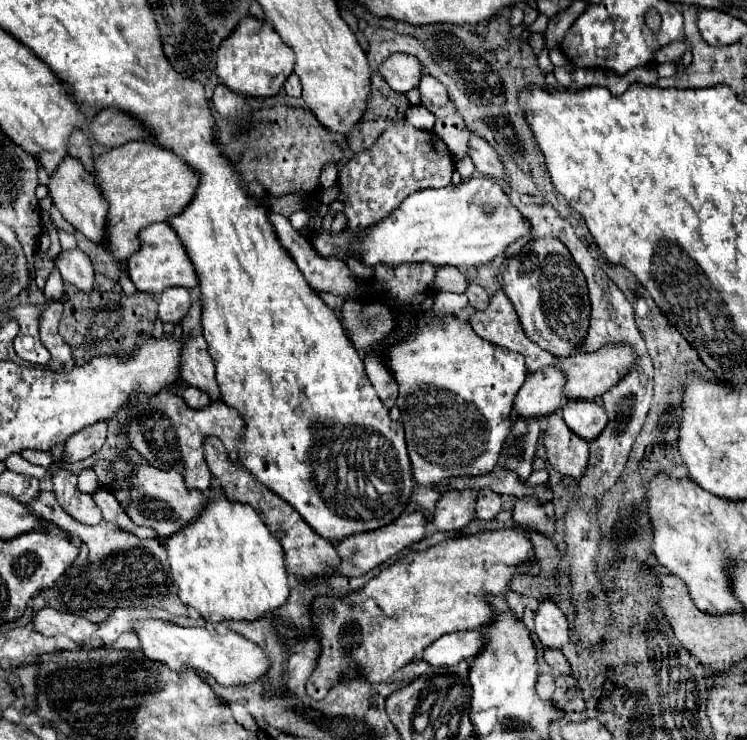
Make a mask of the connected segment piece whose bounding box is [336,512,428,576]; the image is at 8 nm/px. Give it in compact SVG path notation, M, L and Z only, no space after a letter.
M410 512L410 514L402 514L398 520L394 520L392 524L388 524L380 530L366 532L366 534L354 534L354 536L338 542L336 550L342 558L342 564L338 566L336 572L342 576L362 576L362 574L370 572L372 568L380 566L382 562L396 556L404 548L410 548L412 544L424 540L426 538L426 524L428 524L428 520L422 512Z

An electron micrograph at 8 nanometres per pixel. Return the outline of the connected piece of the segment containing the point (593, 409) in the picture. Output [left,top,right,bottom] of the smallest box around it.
[564,400,608,440]

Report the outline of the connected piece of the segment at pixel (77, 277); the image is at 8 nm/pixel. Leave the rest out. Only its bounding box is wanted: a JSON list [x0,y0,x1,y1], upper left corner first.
[56,248,94,292]

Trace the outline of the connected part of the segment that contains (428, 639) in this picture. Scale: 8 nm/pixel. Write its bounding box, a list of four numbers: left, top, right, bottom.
[306,528,540,700]

